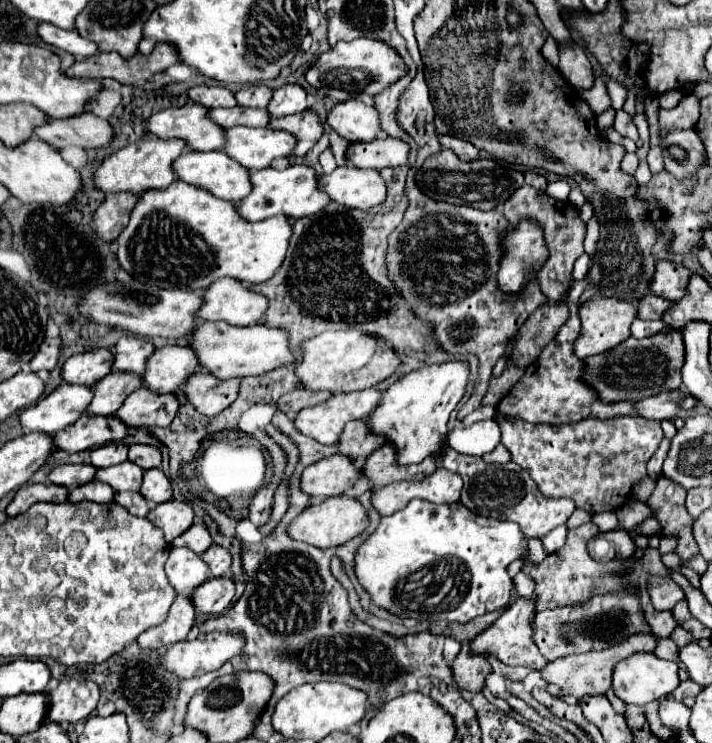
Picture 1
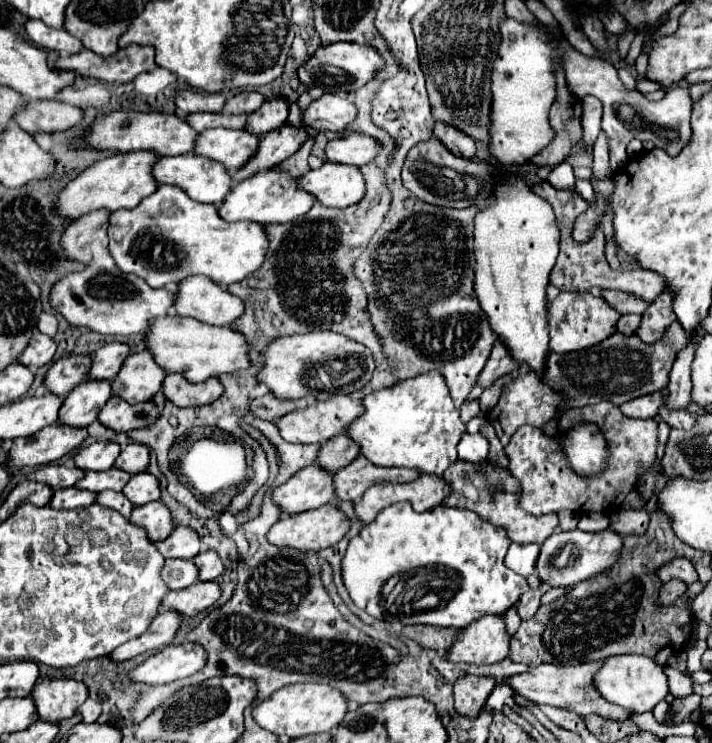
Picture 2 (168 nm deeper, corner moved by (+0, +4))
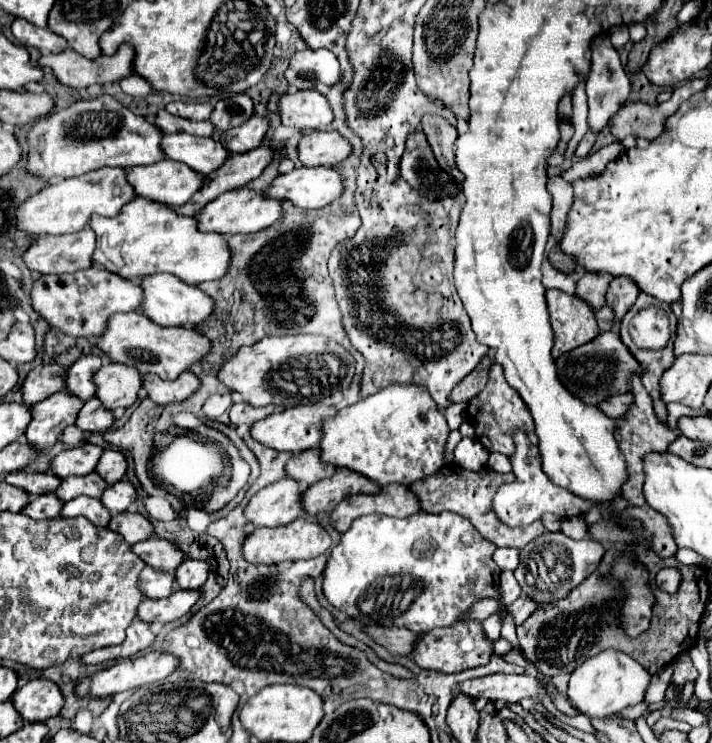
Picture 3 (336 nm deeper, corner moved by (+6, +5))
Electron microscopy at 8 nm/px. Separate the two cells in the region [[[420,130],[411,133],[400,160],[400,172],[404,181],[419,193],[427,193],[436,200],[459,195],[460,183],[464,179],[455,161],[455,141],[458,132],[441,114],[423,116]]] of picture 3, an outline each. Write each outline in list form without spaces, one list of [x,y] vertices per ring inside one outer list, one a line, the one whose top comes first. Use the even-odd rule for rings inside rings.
[[[426,114],[423,116],[420,128],[427,136],[435,160],[451,175],[453,181],[460,184],[464,179],[462,173],[457,169],[455,161],[455,141],[458,132],[449,120],[441,114]]]
[[[420,130],[411,133],[400,160],[400,172],[404,181],[419,193],[427,193],[436,200],[459,195],[460,184],[435,160],[427,136]]]

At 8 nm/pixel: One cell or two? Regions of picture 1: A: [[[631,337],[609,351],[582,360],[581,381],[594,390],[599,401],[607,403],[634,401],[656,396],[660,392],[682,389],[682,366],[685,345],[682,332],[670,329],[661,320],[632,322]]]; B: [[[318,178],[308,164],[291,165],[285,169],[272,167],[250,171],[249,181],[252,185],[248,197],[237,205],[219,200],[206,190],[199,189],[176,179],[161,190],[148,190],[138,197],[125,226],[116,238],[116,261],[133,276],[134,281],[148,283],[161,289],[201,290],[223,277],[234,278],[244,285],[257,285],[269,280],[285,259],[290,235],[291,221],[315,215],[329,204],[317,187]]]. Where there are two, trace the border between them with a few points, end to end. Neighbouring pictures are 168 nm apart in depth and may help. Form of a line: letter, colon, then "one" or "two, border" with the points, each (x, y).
A: two, border (669, 329), (658, 330), (645, 337), (631, 337)
B: two, border (236, 205), (236, 213), (243, 220), (254, 222), (267, 217), (281, 215), (290, 221)

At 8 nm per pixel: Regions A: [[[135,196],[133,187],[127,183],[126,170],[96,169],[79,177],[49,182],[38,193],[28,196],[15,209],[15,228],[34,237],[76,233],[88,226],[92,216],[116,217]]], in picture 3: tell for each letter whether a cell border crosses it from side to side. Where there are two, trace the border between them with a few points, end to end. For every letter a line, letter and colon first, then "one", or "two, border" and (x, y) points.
A: one

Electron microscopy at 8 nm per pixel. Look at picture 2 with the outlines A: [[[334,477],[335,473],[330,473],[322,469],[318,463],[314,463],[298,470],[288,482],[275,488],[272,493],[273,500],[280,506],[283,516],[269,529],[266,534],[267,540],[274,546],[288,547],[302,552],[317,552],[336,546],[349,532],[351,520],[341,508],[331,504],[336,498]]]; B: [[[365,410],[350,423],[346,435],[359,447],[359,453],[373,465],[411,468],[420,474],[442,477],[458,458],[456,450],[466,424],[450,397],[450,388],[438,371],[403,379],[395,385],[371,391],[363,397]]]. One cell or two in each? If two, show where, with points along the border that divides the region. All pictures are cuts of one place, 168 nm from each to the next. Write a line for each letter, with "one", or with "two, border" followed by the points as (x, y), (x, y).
A: two, border (330, 503), (304, 511), (283, 514)
B: one

